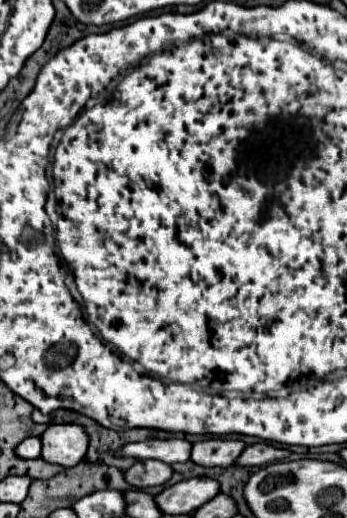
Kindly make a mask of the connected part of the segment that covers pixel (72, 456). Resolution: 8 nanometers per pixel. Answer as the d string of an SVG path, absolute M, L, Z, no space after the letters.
M52 424L40 436L40 440L42 440L40 458L64 468L72 468L78 462L82 462L88 450L88 436L76 424Z

